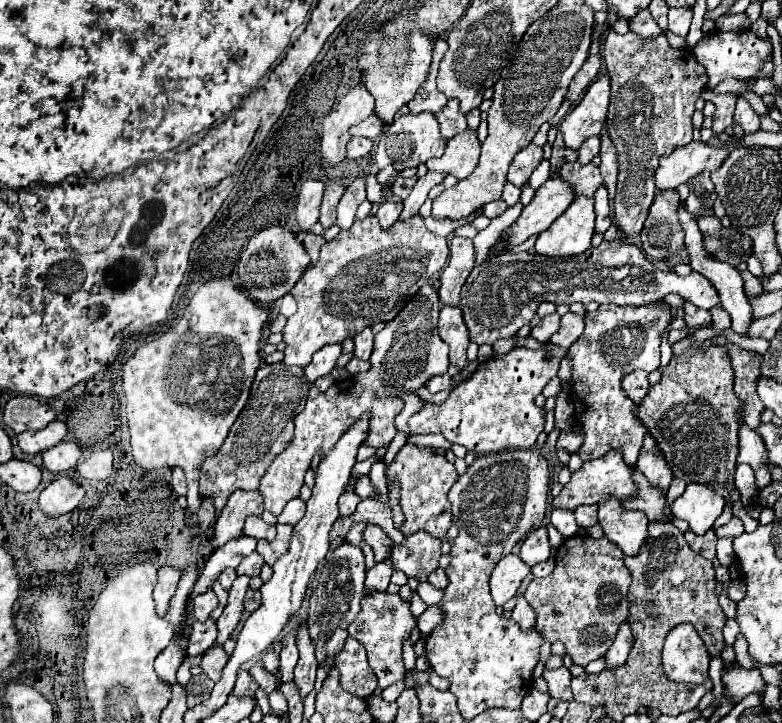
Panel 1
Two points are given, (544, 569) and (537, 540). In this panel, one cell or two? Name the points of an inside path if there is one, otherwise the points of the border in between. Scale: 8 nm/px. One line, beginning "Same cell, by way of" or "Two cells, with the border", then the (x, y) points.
Two cells, with the border (531, 567), (541, 562), (547, 561), (551, 556)

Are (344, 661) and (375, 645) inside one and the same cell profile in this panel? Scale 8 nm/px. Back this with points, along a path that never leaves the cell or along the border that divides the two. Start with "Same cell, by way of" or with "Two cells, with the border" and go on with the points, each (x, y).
Two cells, with the border (352, 635), (365, 647), (369, 664), (371, 665), (371, 668), (373, 669), (375, 676), (377, 676), (378, 686)

